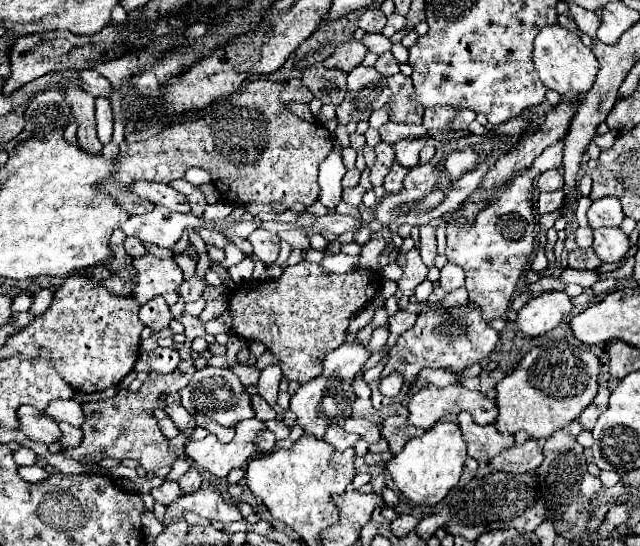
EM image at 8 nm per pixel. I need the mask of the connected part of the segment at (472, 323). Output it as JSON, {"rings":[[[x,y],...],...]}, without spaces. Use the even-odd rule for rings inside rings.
{"rings":[[[467,302],[465,306],[459,308],[429,308],[427,312],[421,312],[417,316],[417,322],[413,328],[409,328],[405,334],[399,336],[397,344],[389,352],[389,360],[383,368],[383,378],[389,376],[391,372],[399,372],[403,376],[403,390],[397,398],[391,398],[391,402],[401,402],[401,398],[407,396],[409,384],[417,378],[417,374],[423,368],[445,368],[445,370],[465,370],[467,366],[483,360],[485,356],[491,354],[499,340],[499,334],[483,320],[481,308],[477,304]]]}

